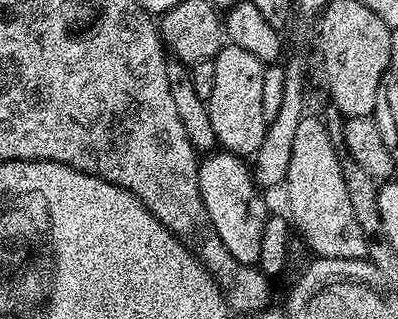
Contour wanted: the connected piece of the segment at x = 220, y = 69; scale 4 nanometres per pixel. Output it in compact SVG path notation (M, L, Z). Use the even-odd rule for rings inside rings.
M227 43L213 59L216 66L216 83L212 85L212 98L208 102L212 130L218 139L217 147L233 156L253 157L264 142L268 121L264 118L264 102L260 98L264 91L264 70L267 65L260 62L248 50Z

